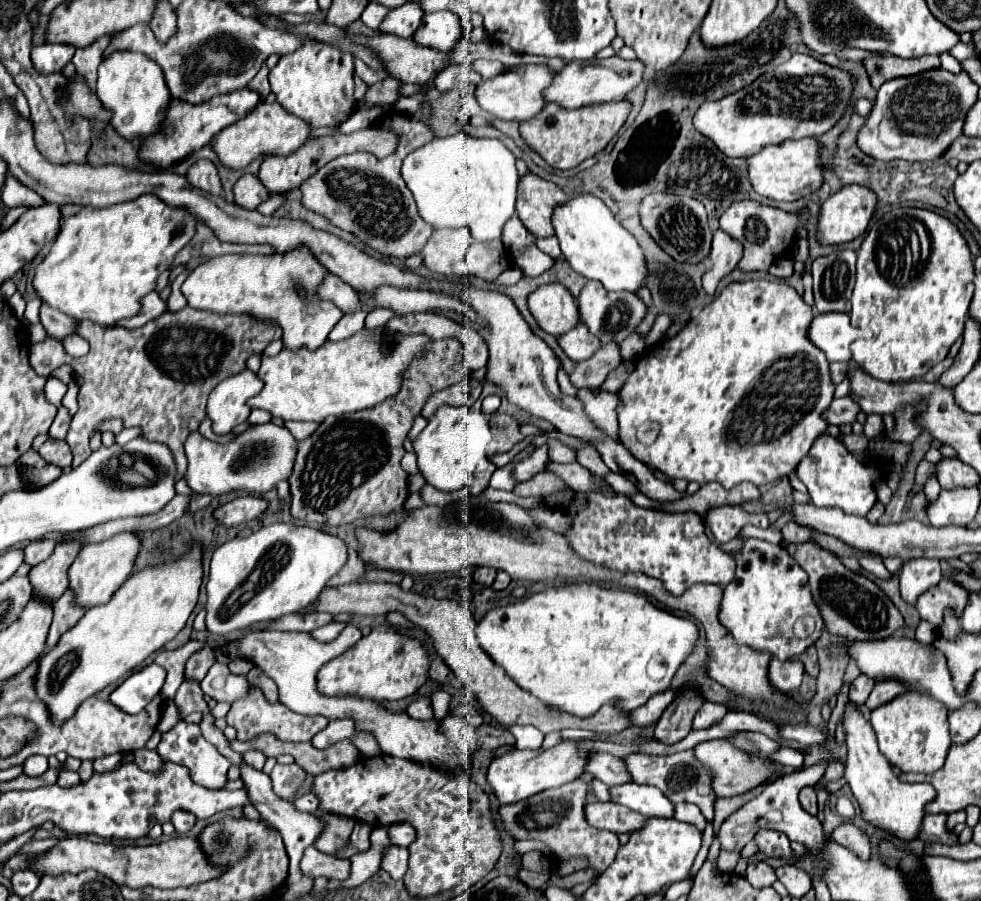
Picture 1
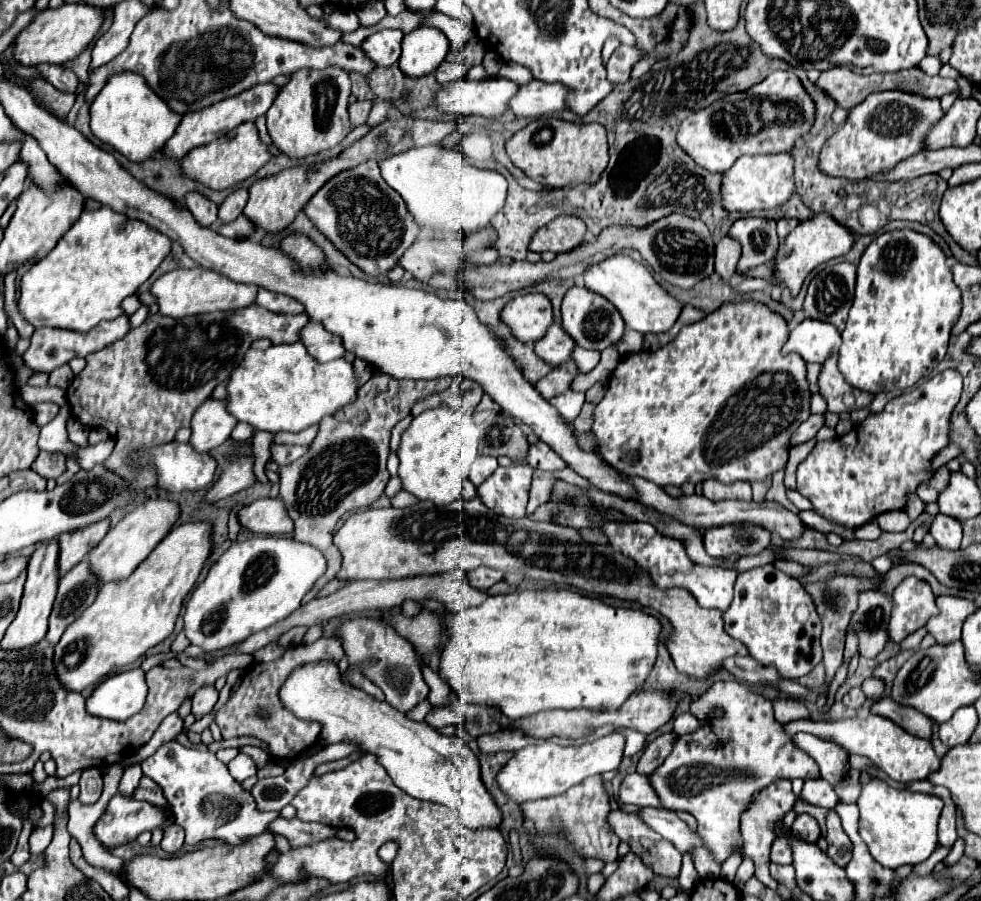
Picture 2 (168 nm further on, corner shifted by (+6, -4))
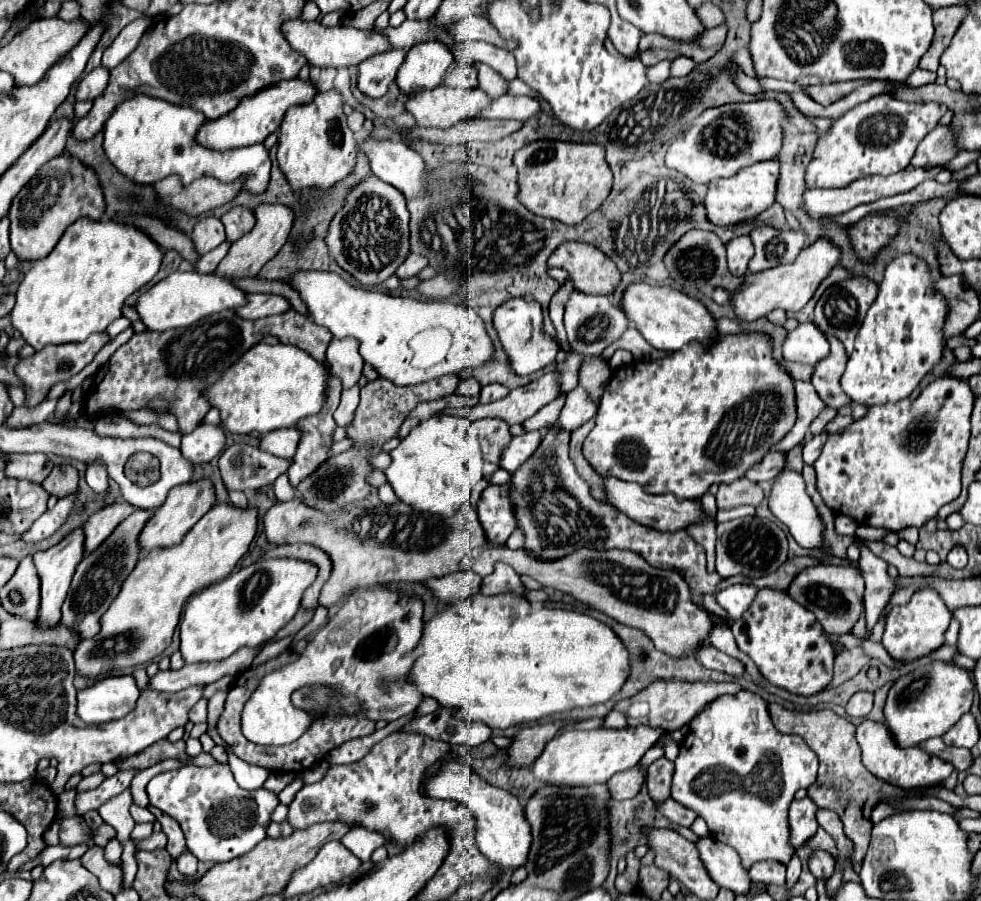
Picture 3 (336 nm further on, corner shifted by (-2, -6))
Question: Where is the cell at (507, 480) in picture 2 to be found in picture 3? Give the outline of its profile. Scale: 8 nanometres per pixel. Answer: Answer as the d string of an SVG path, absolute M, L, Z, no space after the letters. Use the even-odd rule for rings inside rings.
M489 485L483 491L483 497L477 505L477 513L479 513L479 521L483 527L485 537L495 537L495 545L505 545L509 535L515 529L515 515L511 513L511 501L507 501L507 487L497 487L497 485Z

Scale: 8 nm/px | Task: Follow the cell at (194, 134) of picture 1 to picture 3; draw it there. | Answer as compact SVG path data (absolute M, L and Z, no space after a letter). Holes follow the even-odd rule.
M301 79L279 81L279 85L273 85L271 89L263 89L263 93L257 93L255 97L245 97L237 105L237 109L227 113L227 117L221 117L219 121L207 121L207 125L199 131L199 141L203 141L207 149L237 149L237 147L263 143L271 133L279 131L289 107L311 103L315 93L317 87L311 81L301 81Z

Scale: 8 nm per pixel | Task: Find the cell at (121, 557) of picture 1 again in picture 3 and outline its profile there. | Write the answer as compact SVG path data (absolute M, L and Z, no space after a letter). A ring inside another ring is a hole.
M209 479L189 481L185 485L171 489L171 493L167 495L167 501L159 509L155 509L155 515L151 517L151 521L147 521L139 537L139 545L143 553L149 553L155 547L171 547L179 543L185 537L185 533L213 507L213 503L215 503L215 489Z

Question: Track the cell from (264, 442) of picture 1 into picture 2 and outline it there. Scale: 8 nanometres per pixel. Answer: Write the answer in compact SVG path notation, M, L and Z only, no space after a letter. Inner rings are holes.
M165 443L145 453L159 471L159 487L169 493L201 491L217 473L217 461L209 453L195 451L189 443Z

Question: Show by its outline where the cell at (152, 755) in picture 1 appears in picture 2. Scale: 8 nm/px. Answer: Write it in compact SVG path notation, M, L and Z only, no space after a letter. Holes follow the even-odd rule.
M141 777L141 781L139 781L139 785L137 785L137 789L135 789L133 795L135 795L135 799L143 799L143 801L155 803L159 807L167 805L167 799L165 799L163 791L149 777Z

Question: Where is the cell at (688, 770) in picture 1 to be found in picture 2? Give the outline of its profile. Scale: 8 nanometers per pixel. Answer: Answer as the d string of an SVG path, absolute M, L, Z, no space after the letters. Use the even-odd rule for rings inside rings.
M713 683L697 701L691 703L691 713L699 715L699 719L703 719L703 727L691 735L683 735L677 739L671 755L663 761L663 765L659 765L653 773L647 775L651 787L655 789L659 801L663 803L663 807L667 809L681 809L691 813L697 823L699 823L699 835L707 847L707 851L713 855L713 859L717 859L719 863L723 863L733 847L741 847L741 833L739 833L739 815L743 811L743 807L749 803L751 795L759 789L759 787L767 787L767 783L771 783L771 779L815 779L819 777L819 767L817 763L799 747L793 745L791 737L787 733L783 733L781 725L775 721L773 717L773 705L769 699L765 699L759 693L753 693L751 689L747 689L741 683ZM713 707L721 707L725 711L723 717L715 717L709 719L709 711Z

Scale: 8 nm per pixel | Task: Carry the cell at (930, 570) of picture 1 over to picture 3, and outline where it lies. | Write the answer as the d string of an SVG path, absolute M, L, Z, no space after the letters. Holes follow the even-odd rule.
M921 589L911 597L907 605L893 607L889 611L881 645L887 649L889 657L895 661L901 661L901 663L915 661L919 657L931 655L943 645L945 631L949 629L949 621L951 621L951 611L943 603L941 595L935 589Z

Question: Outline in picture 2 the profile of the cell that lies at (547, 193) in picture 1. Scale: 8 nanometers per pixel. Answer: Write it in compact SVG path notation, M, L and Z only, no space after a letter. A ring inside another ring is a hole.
M559 215L553 221L549 221L545 227L537 229L531 237L529 249L543 253L543 251L553 251L553 253L563 253L571 251L583 241L587 227L581 219L573 215Z

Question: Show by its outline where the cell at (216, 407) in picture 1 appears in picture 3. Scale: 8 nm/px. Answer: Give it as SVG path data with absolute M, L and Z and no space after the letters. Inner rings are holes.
M201 423L195 431L183 435L179 451L189 463L199 465L199 463L209 463L213 457L217 457L223 451L223 447L225 447L223 429Z

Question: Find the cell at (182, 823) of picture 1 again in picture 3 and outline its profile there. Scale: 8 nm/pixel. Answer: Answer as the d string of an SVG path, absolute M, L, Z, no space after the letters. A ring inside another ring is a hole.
M183 853L183 857L179 857L177 861L177 869L185 879L195 879L197 877L197 857L193 853Z

